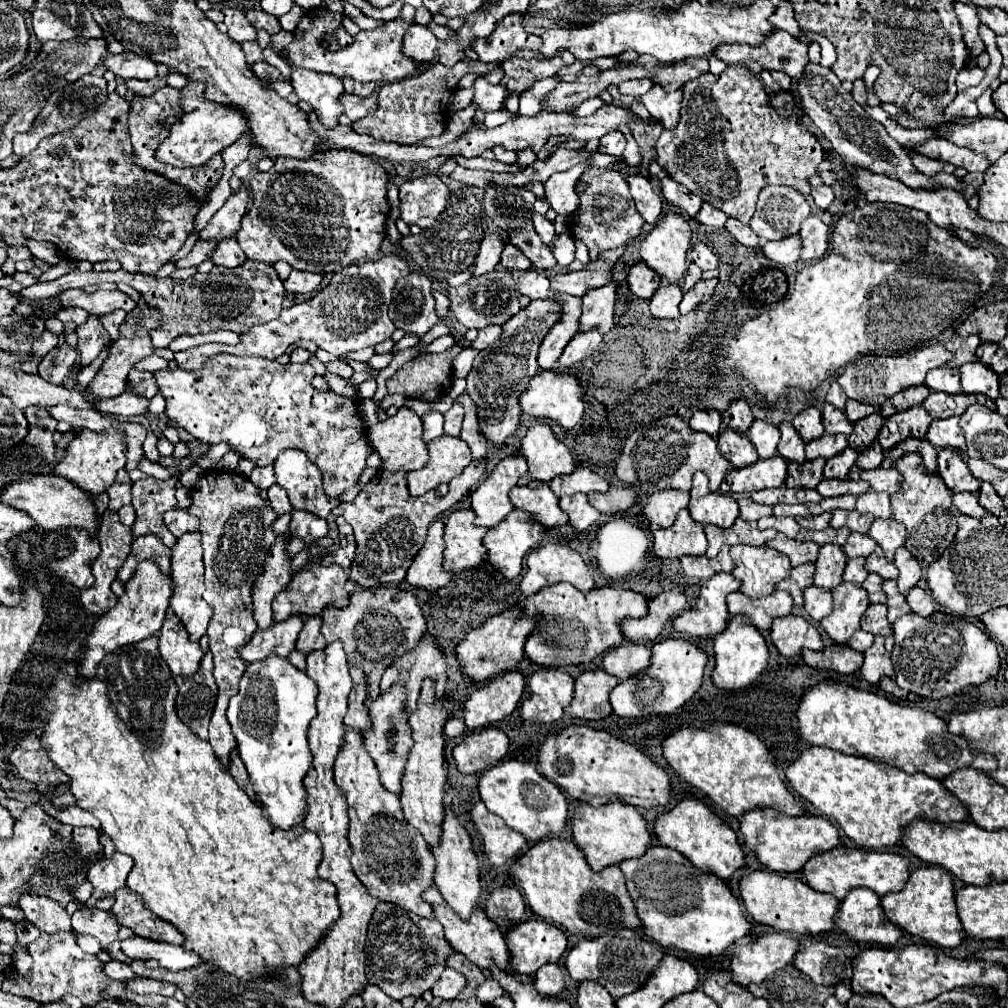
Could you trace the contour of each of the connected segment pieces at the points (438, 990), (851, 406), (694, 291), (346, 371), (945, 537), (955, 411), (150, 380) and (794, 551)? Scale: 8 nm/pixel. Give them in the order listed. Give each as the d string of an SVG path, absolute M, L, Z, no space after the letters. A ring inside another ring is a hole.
M446 967L446 971L440 975L438 983L432 987L434 997L442 997L442 999L454 999L458 997L458 993L468 985L466 977L458 971L454 971L452 967Z
M848 399L844 411L846 411L848 419L854 423L854 421L866 417L866 415L876 413L876 407L874 407L874 405L868 405L868 403L858 403L858 401L854 401L854 399Z
M708 279L708 281L698 281L690 291L684 293L684 299L680 303L680 313L690 313L696 305L708 301L714 293L714 287L718 285L718 279Z
M330 361L330 363L326 363L326 369L330 371L330 373L336 373L336 375L340 375L340 377L344 377L344 379L350 379L352 377L352 373L354 373L354 369L350 367L350 365L346 365L346 363L342 363L342 361Z
M918 453L902 455L894 467L902 473L904 483L892 495L892 515L898 523L906 525L906 549L922 563L928 565L934 559L942 557L944 549L952 543L956 535L956 521L958 521L958 507L952 503L952 491L946 487L944 479L934 471L930 473L922 463Z
M932 391L922 405L932 417L946 419L950 415L962 415L962 411L966 411L966 407L972 403L976 403L974 395L966 395L966 393L950 395L942 391Z
M132 369L130 375L128 375L128 381L134 383L132 391L138 393L138 395L144 395L144 397L152 399L158 393L156 379L154 379L154 375L150 371L136 371L136 369Z
M778 533L768 545L782 551L784 555L788 555L792 567L802 565L802 563L814 563L816 555L818 555L818 549L820 549L818 543L814 543L814 541L808 541L808 543L796 541L796 539L788 539L782 533Z

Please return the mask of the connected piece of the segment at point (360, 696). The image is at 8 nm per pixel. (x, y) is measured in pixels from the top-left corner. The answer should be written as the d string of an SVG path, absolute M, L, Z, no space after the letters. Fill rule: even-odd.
M350 667L350 675L354 679L354 687L350 691L350 703L348 703L348 713L344 717L344 723L354 727L356 731L362 731L362 727L370 725L368 711L364 707L366 699L366 675L358 667Z

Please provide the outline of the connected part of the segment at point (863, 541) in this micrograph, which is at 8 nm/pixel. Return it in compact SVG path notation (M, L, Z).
M850 533L848 541L846 541L846 545L842 549L852 559L852 557L858 557L858 555L868 557L874 551L874 547L876 547L876 543L874 543L872 537L868 537L864 533Z

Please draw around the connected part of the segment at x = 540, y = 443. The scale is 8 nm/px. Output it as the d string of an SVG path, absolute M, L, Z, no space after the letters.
M536 423L528 429L526 437L522 437L520 453L528 461L528 477L538 481L552 481L556 475L572 473L574 459L570 449L556 439L550 425Z

